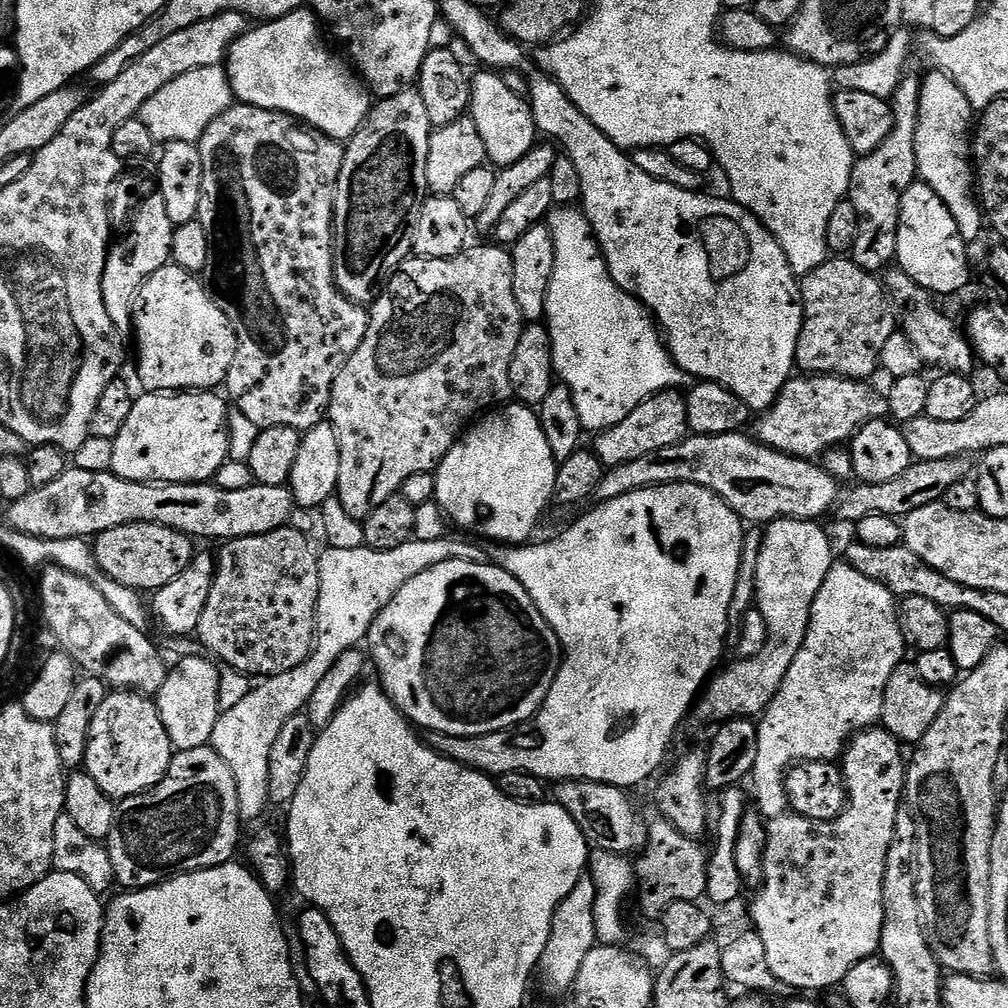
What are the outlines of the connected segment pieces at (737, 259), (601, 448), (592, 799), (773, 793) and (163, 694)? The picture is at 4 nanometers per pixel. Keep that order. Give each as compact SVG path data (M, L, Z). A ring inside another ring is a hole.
M547 74L539 75L533 80L529 79L526 84L526 99L532 106L537 133L541 137L551 138L561 149L564 147L568 151L568 160L572 163L577 178L580 179L581 202L579 201L579 203L582 205L584 217L590 222L596 241L600 244L600 252L604 256L606 266L616 285L622 290L632 293L652 313L663 339L666 341L668 353L672 355L672 362L683 372L687 372L689 377L695 378L697 381L721 384L723 388L729 388L748 407L749 413L767 412L775 402L776 395L784 389L786 382L791 380L794 375L796 347L804 321L804 301L800 298L798 278L792 272L792 267L782 246L778 246L778 242L766 231L762 222L758 222L758 218L751 216L735 200L731 198L723 200L720 196L704 196L703 191L682 190L678 186L670 186L670 182L658 182L658 178L650 178L650 174L638 170L638 166L634 166L631 155L625 149L619 148L610 138L606 138L606 134L602 134L602 130L598 130L598 126L594 126L594 122L590 122L590 118L586 114L582 114L582 110L578 110L578 106L574 106L574 102L570 102L566 90L562 90L562 86L557 80L553 80Z
M667 388L665 392L646 398L618 426L608 428L595 437L594 451L603 462L605 469L622 466L624 462L634 462L634 458L642 458L642 454L654 454L654 450L666 450L666 446L674 446L689 435L688 405L685 393L675 388Z
M562 780L555 785L555 803L562 805L566 814L578 822L578 830L588 839L593 849L619 854L639 853L648 840L646 820L640 817L638 809L623 788L593 780Z
M833 563L830 574L826 574L826 582L822 582L822 590L818 590L818 598L814 598L810 622L806 630L806 638L802 642L802 650L798 650L798 658L794 658L790 670L786 670L786 678L778 690L778 694L772 699L770 706L762 713L756 724L756 733L758 734L758 758L754 762L754 770L750 777L750 785L752 784L750 800L754 805L755 811L759 812L760 815L764 817L765 821L772 820L776 816L785 815L785 813L789 811L784 773L787 772L793 764L801 760L835 761L837 757L843 753L848 741L851 740L856 733L880 724L882 698L886 690L886 682L890 682L890 674L894 674L894 670L905 659L904 648L906 649L906 641L904 638L904 628L900 625L897 597L893 596L886 586L879 585L878 582L874 581L872 578L866 577L865 574L860 574L850 563Z
M199 655L184 656L176 665L173 663L168 669L166 682L162 682L160 691L154 696L156 709L162 718L162 726L166 726L166 734L170 734L170 742L176 752L211 745L215 723L222 713L219 672L221 669L207 655Z

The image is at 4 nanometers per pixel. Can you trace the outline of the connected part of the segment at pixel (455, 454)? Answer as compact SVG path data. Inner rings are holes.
M512 402L507 406L497 407L495 412L496 416L485 415L477 419L448 451L446 458L442 458L434 473L434 500L455 527L457 524L458 527L473 532L468 533L473 537L485 536L488 542L520 546L533 539L532 531L535 530L548 500L550 504L553 499L558 461L550 454L550 445L546 443L546 434L542 434L539 415L531 407Z

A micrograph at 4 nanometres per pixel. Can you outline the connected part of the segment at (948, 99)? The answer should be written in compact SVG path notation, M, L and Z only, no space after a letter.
M932 70L920 81L920 105L918 106L918 130L916 131L916 170L919 179L942 202L954 217L958 234L964 243L972 246L986 228L986 217L978 203L978 185L974 179L974 109L962 90L946 73Z

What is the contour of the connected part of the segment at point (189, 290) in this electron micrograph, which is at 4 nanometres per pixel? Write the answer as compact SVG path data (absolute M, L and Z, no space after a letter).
M171 262L146 278L132 308L132 332L140 359L136 368L145 393L216 390L227 381L230 366L234 366L238 338L230 318L222 314L212 293L193 273Z

